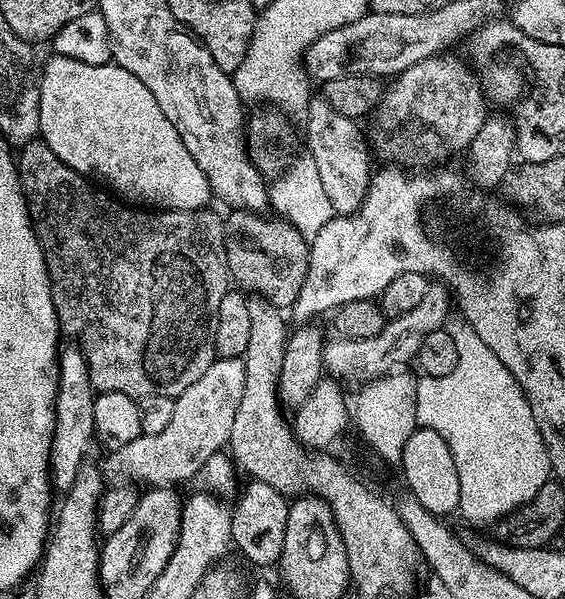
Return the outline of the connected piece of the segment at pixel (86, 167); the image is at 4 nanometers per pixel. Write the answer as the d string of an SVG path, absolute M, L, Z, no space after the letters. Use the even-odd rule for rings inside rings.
M51 54L49 58L40 71L38 134L64 165L105 185L115 196L134 205L167 211L200 211L209 204L206 202L211 202L210 182L204 177L204 169L196 165L192 153L188 153L184 141L180 141L180 133L172 129L172 121L164 117L160 105L156 105L156 97L148 93L140 77L132 77L128 69L113 61L104 65L84 65L84 61L72 61L72 57L63 55Z

